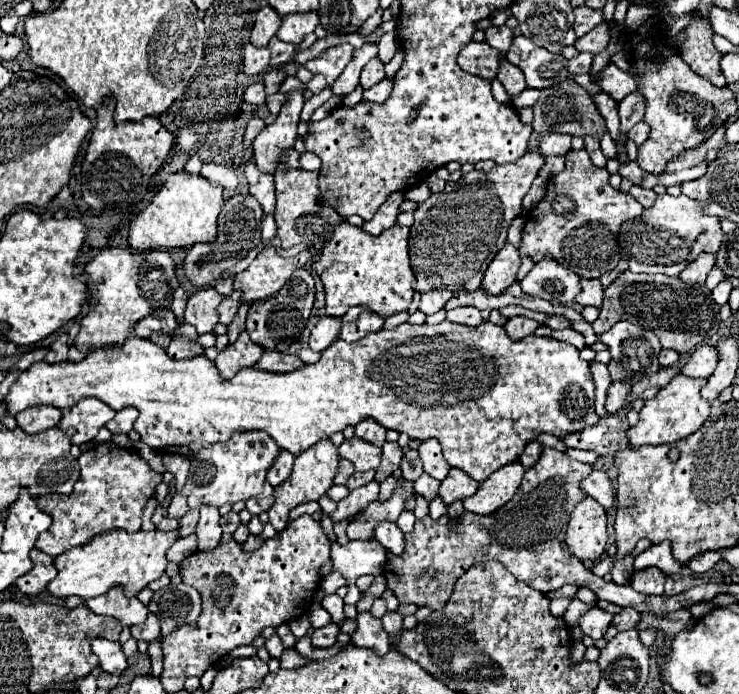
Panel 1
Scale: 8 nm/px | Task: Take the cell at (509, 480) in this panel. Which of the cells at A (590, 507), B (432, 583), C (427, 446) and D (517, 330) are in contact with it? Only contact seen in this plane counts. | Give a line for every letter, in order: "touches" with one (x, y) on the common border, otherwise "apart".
A: apart
B: touches (503, 505)
C: apart
D: apart

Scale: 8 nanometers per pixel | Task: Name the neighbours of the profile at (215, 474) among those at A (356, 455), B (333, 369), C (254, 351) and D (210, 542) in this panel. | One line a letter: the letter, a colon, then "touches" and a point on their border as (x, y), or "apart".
A: apart
B: touches (239, 430)
C: apart
D: touches (210, 505)

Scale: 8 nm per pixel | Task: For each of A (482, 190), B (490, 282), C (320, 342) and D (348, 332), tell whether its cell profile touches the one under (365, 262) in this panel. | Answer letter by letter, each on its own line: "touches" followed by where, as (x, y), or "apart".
A: touches (409, 259)
B: apart
C: touches (333, 315)
D: touches (366, 307)

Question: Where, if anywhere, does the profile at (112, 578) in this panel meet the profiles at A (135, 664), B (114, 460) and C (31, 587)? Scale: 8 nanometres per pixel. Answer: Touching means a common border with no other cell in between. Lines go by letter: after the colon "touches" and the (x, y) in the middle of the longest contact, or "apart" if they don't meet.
A: apart
B: touches (97, 535)
C: touches (54, 576)

